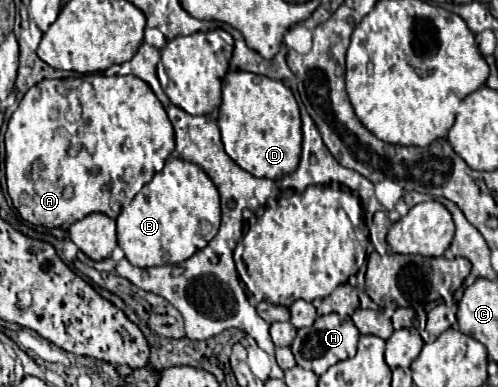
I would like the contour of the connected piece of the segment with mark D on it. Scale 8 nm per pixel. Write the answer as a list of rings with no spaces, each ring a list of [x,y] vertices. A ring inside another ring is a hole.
[[[231,70],[223,80],[223,102],[219,106],[219,130],[229,158],[257,178],[281,180],[291,174],[301,156],[299,106],[289,86],[281,80]]]

